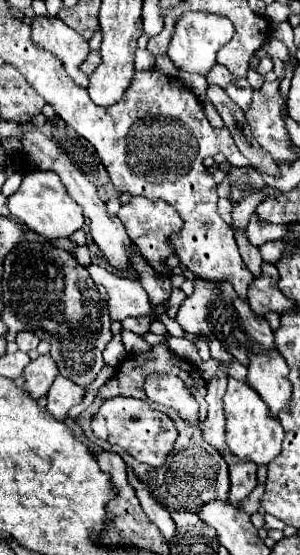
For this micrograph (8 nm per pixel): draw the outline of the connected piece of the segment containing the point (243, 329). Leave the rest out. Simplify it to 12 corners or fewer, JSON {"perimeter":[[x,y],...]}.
{"perimeter":[[197,278],[175,320],[243,366],[277,350],[273,328],[231,286]]}

